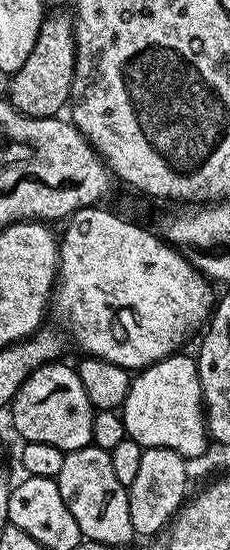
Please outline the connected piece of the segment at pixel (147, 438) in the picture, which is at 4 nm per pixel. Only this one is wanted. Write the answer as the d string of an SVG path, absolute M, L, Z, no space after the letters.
M174 355L149 365L133 377L125 404L119 412L128 440L146 449L170 449L180 457L201 457L211 446L205 425L205 402L201 400L201 384L197 362L192 356Z

